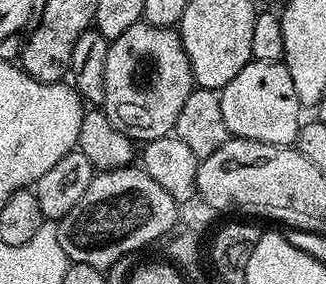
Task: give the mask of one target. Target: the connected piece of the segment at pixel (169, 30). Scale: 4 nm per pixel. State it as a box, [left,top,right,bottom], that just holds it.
[100,22,195,139]

